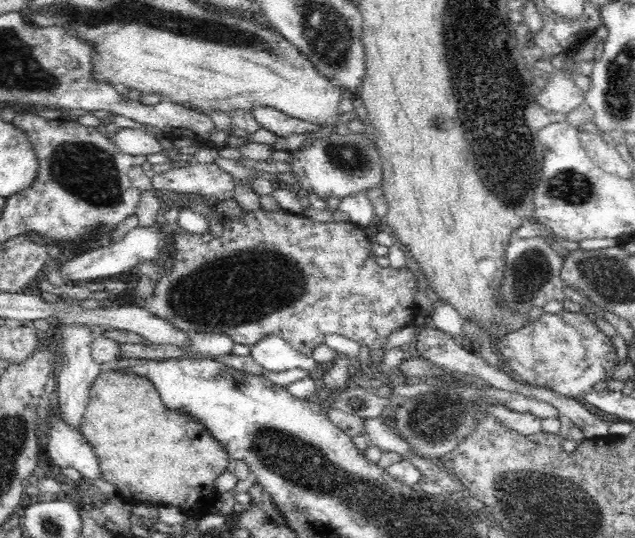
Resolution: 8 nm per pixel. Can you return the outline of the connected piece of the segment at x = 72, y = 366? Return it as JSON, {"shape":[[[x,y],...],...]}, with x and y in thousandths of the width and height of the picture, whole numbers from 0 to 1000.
{"shape":[[[93,600],[91,613],[98,625],[99,662],[94,664],[90,678],[88,706],[91,708],[91,760],[98,764],[98,779],[113,790],[117,797],[126,794],[135,753],[140,745],[140,729],[146,710],[161,690],[161,682],[145,667],[145,636],[154,625],[145,617],[142,604],[120,600],[104,604]]]}

